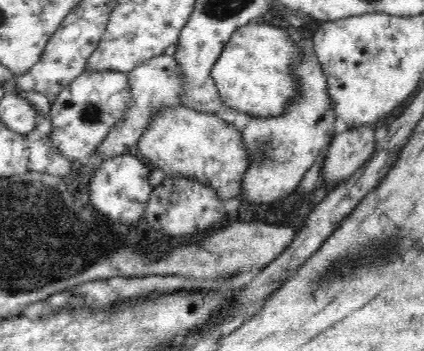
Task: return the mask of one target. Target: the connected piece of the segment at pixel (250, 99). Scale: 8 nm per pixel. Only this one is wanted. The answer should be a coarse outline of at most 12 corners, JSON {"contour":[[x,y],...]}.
{"contour":[[249,23],[212,77],[229,108],[279,116],[298,93],[300,48]]}

